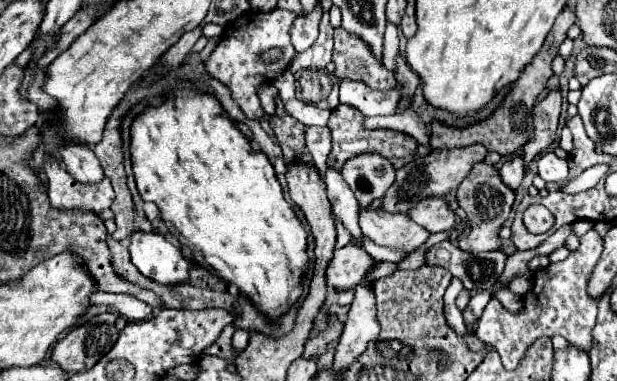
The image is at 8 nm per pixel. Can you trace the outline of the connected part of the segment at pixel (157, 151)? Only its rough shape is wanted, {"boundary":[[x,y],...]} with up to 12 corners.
{"boundary":[[187,84],[131,126],[171,236],[271,322],[307,232],[269,158]]}

